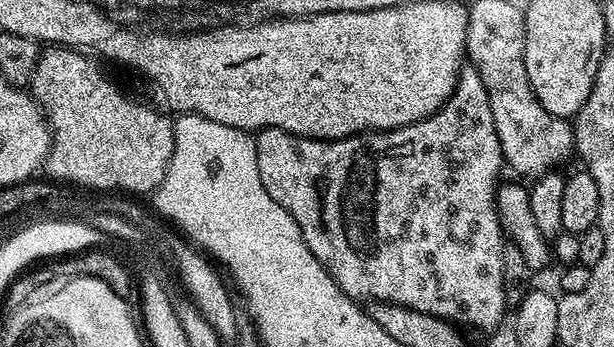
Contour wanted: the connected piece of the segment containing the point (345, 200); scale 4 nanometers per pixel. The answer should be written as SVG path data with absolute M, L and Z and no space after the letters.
M469 65L463 66L459 76L456 89L452 93L452 97L448 97L448 101L434 115L429 115L427 119L416 121L407 127L397 127L395 131L372 131L361 135L350 135L347 139L305 139L303 135L293 135L287 131L280 129L272 129L265 127L264 130L257 132L254 144L256 145L256 165L260 169L260 181L264 181L264 189L268 189L268 193L272 197L272 201L276 201L284 210L291 215L296 221L296 225L300 229L300 233L304 237L304 241L308 245L308 249L316 257L316 261L320 261L320 265L326 267L326 272L331 275L337 283L349 285L349 283L363 283L366 287L374 287L374 291L379 300L389 301L391 303L400 303L403 307L415 307L417 311L423 311L429 315L439 315L442 319L449 319L455 324L461 325L463 328L475 327L478 331L490 331L502 319L502 314L508 311L508 306L504 295L504 278L503 278L503 254L502 246L504 244L504 232L502 224L498 222L498 188L500 186L500 178L498 174L504 171L504 160L502 150L500 149L500 137L496 137L496 125L492 121L492 105L488 105L488 89L484 89L484 81L480 81L480 73L476 73L476 69Z

